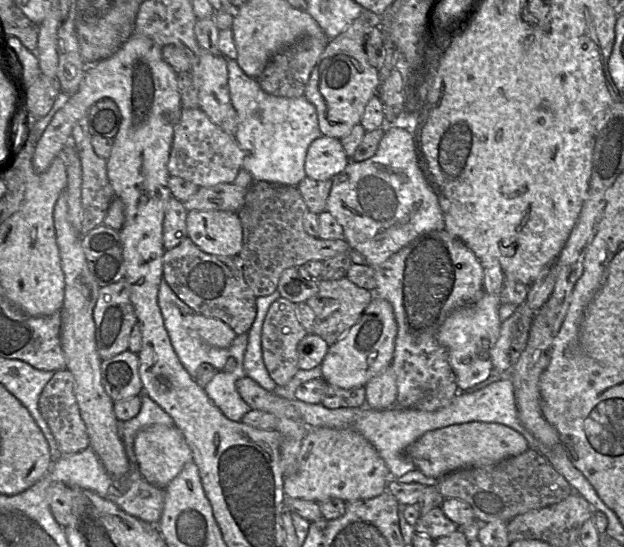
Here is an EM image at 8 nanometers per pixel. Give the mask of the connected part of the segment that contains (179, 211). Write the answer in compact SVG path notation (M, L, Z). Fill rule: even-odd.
M171 197L167 202L163 220L163 246L165 250L179 245L187 237L186 217L188 211L182 202Z

